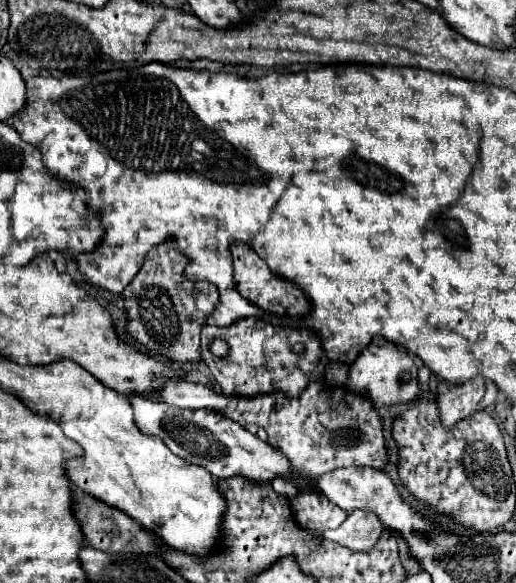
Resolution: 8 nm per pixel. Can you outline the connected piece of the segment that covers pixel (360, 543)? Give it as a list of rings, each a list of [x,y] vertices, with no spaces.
[[[353,511],[341,523],[341,527],[325,531],[323,537],[337,541],[353,551],[369,551],[383,531],[381,521],[373,515],[373,511]]]

